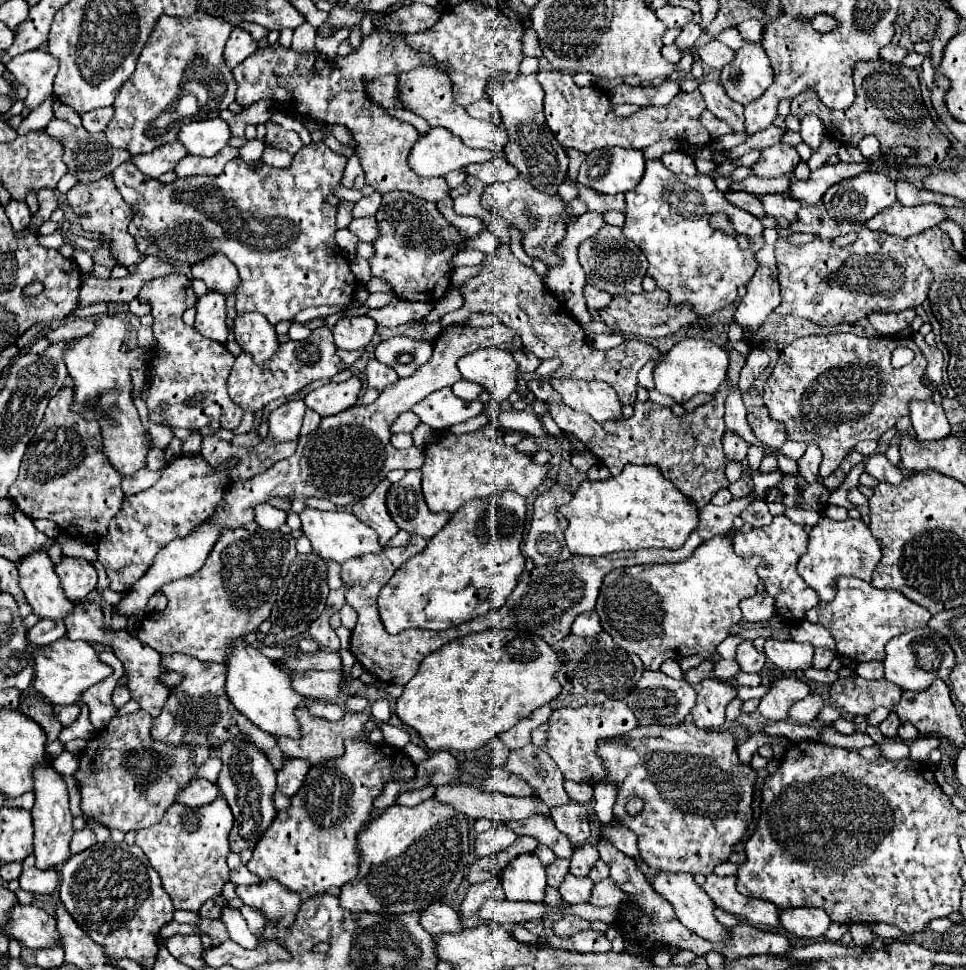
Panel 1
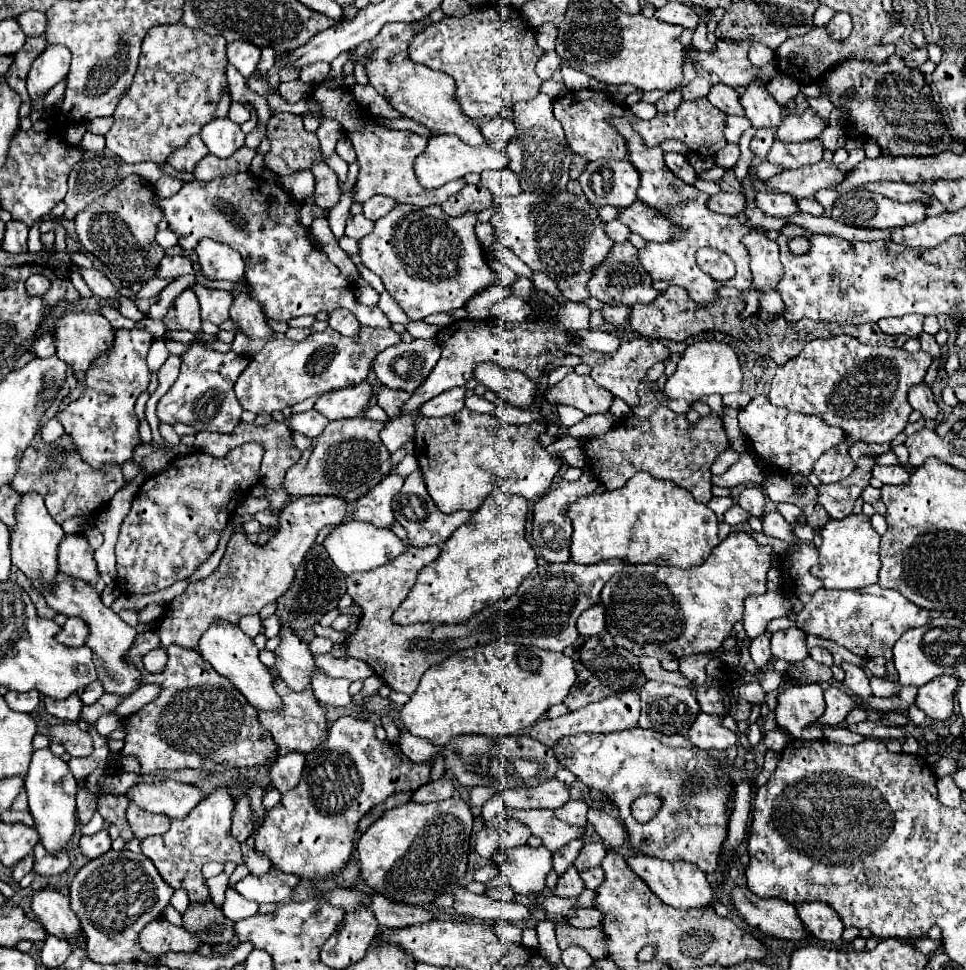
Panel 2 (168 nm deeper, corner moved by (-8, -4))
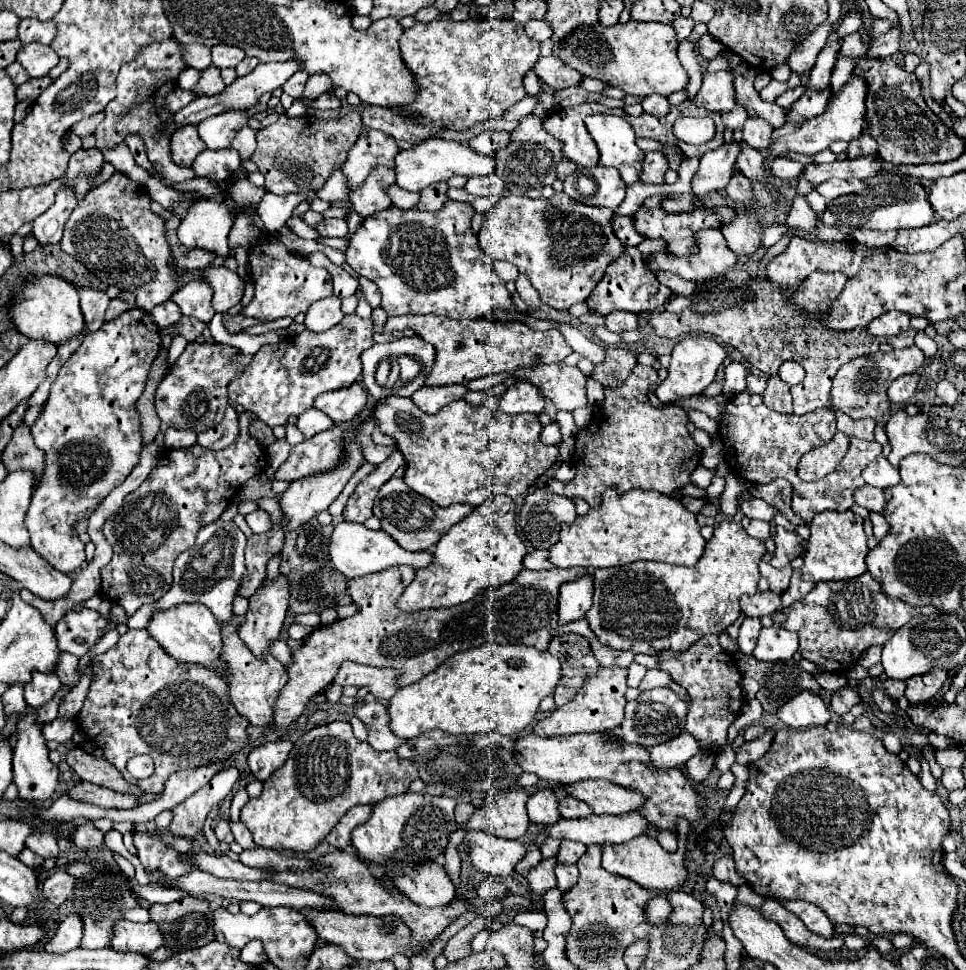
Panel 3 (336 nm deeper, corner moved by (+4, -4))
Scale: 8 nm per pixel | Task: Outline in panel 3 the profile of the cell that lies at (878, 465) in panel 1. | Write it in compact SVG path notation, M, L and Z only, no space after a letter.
M879 455L875 461L871 461L865 469L863 469L863 479L867 485L871 487L879 487L879 489L887 489L893 487L901 481L899 477L899 469L893 467L883 455Z

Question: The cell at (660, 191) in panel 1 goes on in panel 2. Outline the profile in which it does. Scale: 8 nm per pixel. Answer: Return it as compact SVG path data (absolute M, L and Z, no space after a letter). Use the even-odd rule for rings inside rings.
M609 119L609 121L627 139L627 143L629 143L629 161L639 169L641 185L637 189L637 199L641 203L645 203L647 207L653 207L659 215L665 215L679 229L679 237L677 239L675 237L669 239L669 243L647 241L645 247L639 249L639 261L649 271L651 279L653 281L667 281L667 283L685 287L689 297L695 299L697 303L717 301L717 297L719 297L717 289L721 289L723 285L737 287L741 291L751 289L749 251L745 251L745 245L741 243L741 235L747 235L753 229L743 225L743 223L739 223L737 217L719 215L715 211L709 211L709 207L707 207L709 195L699 191L693 185L681 183L681 179L677 179L677 175L673 175L673 171L669 171L665 167L661 147L645 147L641 137L631 129L631 123L627 119ZM699 247L715 247L719 251L727 251L727 255L733 259L733 263L737 267L735 277L731 277L725 283L719 283L719 281L711 279L707 273L703 273L697 267L697 263L695 263L695 251Z

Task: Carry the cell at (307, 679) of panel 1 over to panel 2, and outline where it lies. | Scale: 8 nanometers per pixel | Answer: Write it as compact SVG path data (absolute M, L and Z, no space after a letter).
M281 625L281 643L275 651L279 677L293 691L303 691L311 685L311 677L317 671L313 653L305 641L301 641L289 627Z

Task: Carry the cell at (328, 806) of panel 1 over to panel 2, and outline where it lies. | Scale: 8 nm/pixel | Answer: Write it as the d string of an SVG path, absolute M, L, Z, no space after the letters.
M339 717L331 727L327 741L319 749L307 755L305 771L299 785L293 791L283 793L283 799L277 807L267 811L267 817L261 829L255 833L255 851L271 861L273 869L293 873L303 881L321 881L337 877L349 863L353 851L353 839L357 833L359 819L367 811L383 803L391 793L397 791L417 791L429 781L431 767L427 763L413 763L401 755L397 743L379 741L375 737L373 721L359 721L355 717Z

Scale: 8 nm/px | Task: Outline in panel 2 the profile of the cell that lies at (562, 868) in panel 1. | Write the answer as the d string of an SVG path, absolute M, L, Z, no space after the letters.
M575 839L575 841L571 841L567 847L563 847L561 851L553 853L553 871L555 871L557 875L563 875L563 873L567 871L567 867L573 865L573 861L577 859L581 847L583 847L583 841L581 841L581 839Z

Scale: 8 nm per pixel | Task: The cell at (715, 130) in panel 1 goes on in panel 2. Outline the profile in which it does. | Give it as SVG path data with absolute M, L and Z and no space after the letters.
M727 117L725 121L725 139L727 143L739 143L743 131L751 127L747 117Z

